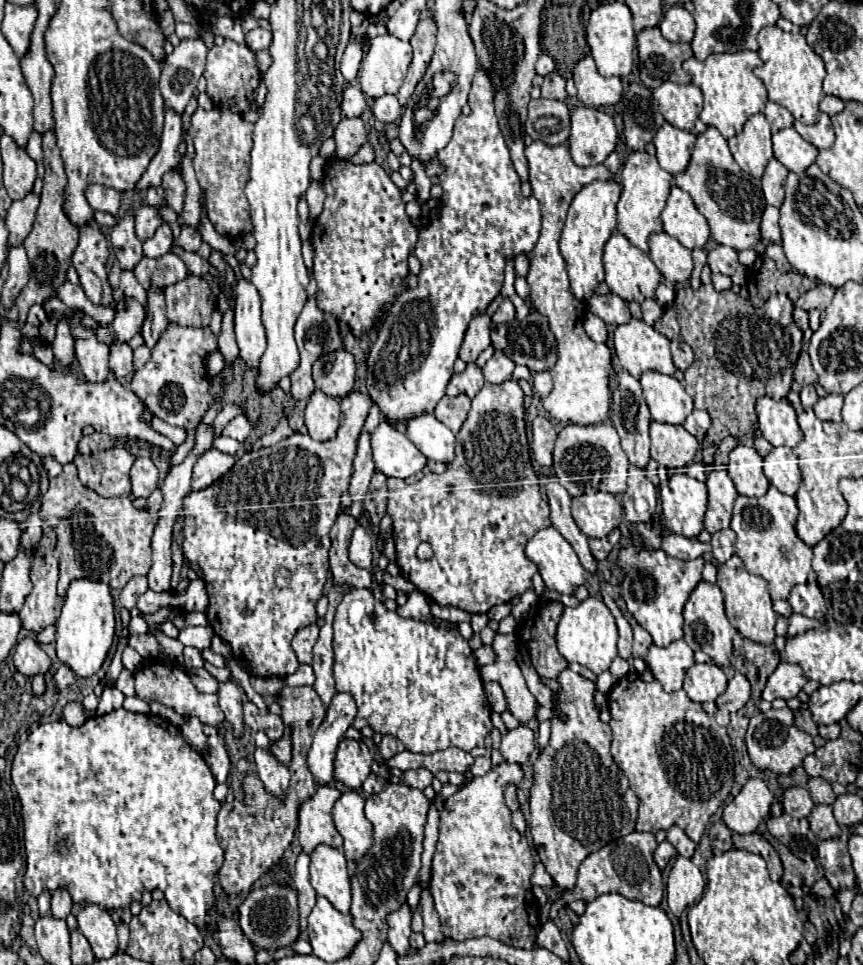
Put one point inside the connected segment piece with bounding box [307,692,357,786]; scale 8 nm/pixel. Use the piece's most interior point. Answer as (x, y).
(340, 713)

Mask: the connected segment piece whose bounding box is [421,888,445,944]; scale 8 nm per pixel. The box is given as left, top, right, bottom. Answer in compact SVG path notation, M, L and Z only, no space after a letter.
M423 888L421 904L423 904L423 922L425 922L425 928L423 928L425 942L439 942L439 944L445 942L441 922L439 922L439 916L437 916L435 908L433 908L433 898L429 894L429 888Z

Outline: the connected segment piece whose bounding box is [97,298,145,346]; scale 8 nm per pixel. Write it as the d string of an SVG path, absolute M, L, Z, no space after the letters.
M125 298L125 306L115 310L115 318L105 324L105 328L97 328L97 336L105 340L109 346L109 336L117 336L117 340L129 342L135 334L141 332L141 324L145 318L145 308L135 298Z

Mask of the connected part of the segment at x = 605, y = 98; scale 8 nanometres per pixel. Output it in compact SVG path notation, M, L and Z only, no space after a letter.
M585 56L573 70L577 98L585 106L613 106L621 100L621 80L617 76L605 78L597 72L593 56Z

